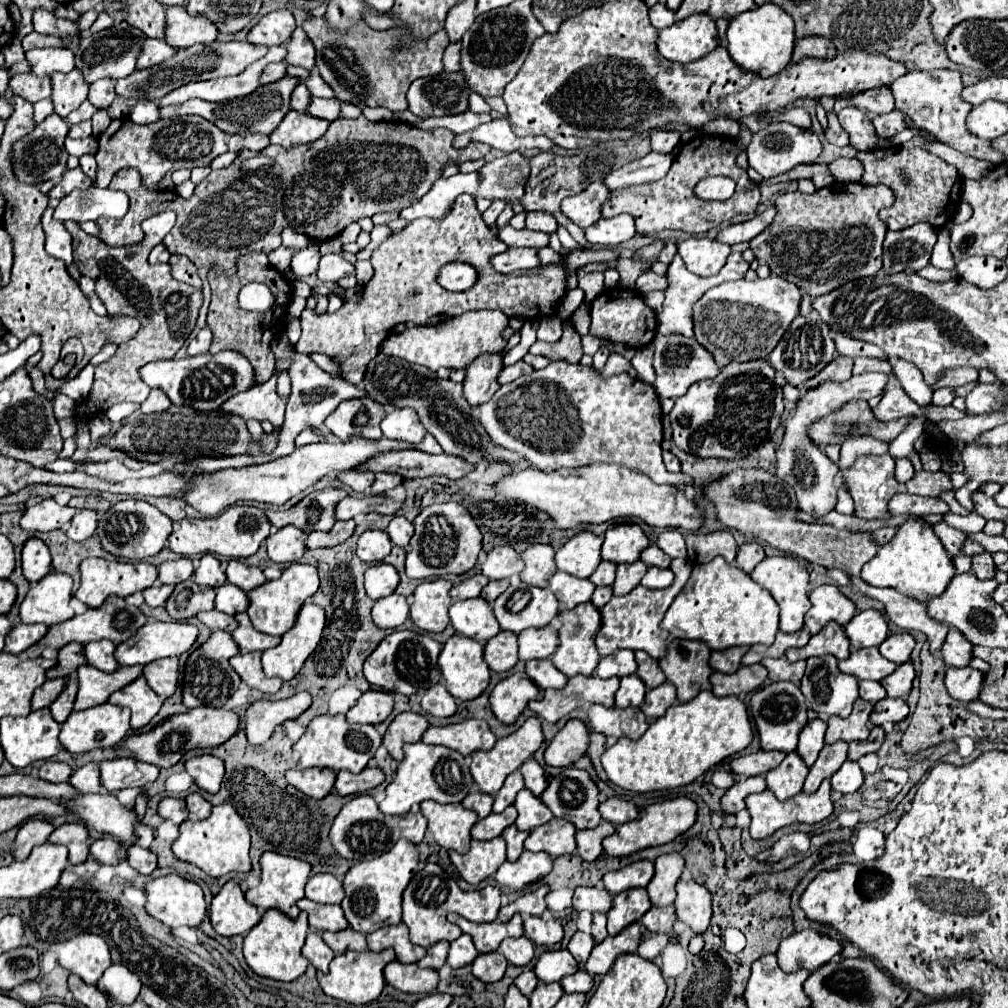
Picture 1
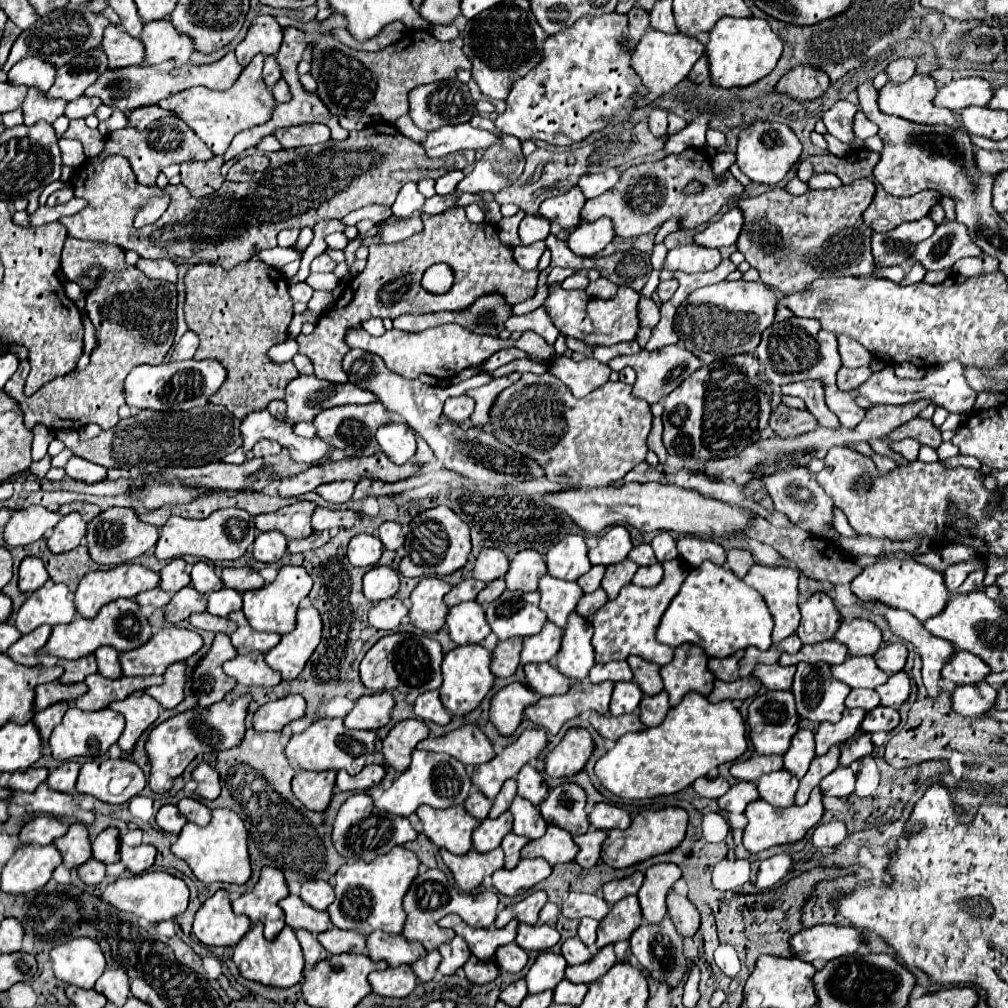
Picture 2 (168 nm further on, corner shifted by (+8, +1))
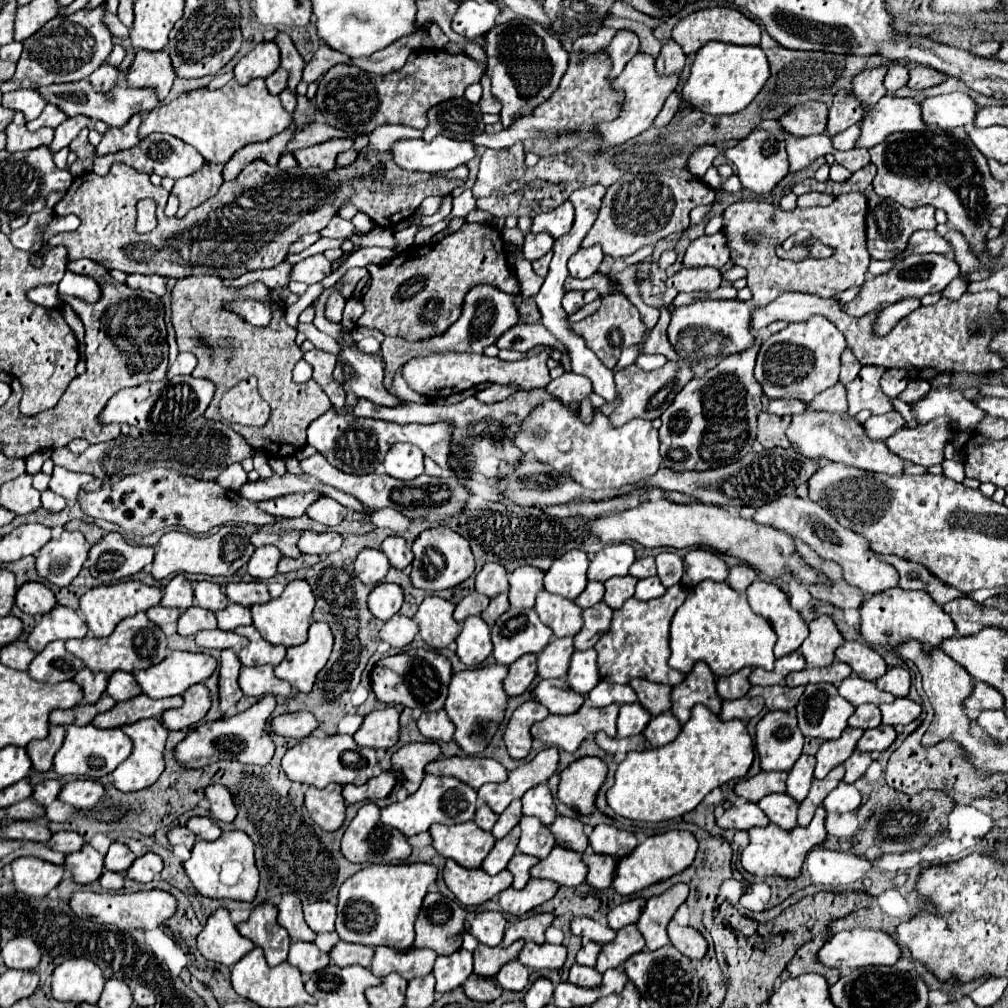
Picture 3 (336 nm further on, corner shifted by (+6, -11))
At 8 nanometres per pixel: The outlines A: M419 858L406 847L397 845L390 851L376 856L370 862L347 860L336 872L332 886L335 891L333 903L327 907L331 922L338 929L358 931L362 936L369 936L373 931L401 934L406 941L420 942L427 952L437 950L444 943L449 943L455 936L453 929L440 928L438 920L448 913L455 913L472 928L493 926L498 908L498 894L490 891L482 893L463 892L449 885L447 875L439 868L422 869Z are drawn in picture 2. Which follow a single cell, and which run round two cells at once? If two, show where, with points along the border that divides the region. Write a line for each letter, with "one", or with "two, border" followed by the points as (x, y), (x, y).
A: two, border (421, 870), (411, 881), (402, 896), (402, 908), (405, 913), (405, 919), (401, 933)

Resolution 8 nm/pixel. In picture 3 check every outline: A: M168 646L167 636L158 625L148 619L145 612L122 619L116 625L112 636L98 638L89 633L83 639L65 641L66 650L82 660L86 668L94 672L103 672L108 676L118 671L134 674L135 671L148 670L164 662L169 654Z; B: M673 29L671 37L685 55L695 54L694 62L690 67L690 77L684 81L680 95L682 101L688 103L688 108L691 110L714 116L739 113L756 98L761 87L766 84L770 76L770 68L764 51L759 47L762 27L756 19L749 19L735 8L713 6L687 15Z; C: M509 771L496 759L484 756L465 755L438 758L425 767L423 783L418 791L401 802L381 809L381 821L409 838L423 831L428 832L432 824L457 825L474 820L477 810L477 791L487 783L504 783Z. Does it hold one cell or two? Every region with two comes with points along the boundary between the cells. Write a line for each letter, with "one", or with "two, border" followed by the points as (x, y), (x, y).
A: one
B: two, border (758, 46), (732, 45), (729, 42), (708, 41), (695, 54)
C: two, border (425, 774), (455, 777), (459, 781), (465, 782), (476, 792)

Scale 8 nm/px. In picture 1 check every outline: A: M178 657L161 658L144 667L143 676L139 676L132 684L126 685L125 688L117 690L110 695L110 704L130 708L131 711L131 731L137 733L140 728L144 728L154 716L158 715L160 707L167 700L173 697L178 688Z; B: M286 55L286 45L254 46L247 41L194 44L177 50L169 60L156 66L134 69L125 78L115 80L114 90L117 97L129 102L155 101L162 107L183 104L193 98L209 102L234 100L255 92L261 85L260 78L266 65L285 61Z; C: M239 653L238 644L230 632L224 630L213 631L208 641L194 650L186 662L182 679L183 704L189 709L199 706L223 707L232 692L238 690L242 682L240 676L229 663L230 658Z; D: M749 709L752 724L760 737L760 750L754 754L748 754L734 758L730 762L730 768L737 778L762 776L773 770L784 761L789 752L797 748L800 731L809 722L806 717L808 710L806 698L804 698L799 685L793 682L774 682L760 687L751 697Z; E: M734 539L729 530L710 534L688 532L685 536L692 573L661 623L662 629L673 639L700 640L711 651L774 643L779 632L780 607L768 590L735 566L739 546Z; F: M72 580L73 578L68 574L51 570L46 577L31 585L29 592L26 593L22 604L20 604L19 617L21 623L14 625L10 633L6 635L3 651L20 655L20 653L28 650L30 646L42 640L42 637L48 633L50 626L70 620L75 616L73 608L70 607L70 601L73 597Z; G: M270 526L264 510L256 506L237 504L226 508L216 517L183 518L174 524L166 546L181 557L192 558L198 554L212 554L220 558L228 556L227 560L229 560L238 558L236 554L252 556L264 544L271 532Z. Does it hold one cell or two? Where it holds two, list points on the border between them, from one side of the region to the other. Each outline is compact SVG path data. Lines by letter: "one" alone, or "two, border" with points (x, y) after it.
A: two, border (143, 674), (145, 682), (165, 700)
B: two, border (269, 47), (260, 59), (252, 62), (237, 75), (190, 81), (155, 101)
C: one
D: two, border (760, 749), (783, 751), (787, 754)
E: two, border (734, 563), (730, 563), (717, 555), (703, 564), (693, 565)
F: two, border (20, 623), (41, 622), (45, 623), (48, 627)
G: one

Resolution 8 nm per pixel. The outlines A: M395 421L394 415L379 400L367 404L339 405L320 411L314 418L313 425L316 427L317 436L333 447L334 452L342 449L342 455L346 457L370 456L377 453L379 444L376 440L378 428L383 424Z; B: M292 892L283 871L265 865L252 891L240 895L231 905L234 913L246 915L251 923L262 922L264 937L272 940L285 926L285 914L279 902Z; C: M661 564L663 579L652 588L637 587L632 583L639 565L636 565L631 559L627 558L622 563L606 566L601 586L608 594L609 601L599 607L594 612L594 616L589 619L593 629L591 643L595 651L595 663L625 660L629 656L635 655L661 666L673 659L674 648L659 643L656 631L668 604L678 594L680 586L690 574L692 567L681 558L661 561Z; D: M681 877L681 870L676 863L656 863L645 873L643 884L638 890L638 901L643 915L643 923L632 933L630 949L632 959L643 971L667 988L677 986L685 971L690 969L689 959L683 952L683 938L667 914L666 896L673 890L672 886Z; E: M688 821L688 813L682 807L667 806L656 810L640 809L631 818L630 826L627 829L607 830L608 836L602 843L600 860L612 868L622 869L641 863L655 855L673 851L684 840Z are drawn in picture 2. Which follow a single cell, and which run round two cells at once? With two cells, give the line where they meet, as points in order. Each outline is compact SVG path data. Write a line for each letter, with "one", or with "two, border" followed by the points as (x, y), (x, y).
A: one
B: one
C: two, border (631, 582), (626, 584), (614, 598), (609, 600)
D: two, border (667, 914), (658, 922), (643, 920)
E: one

